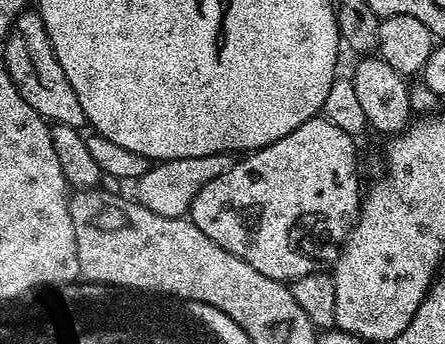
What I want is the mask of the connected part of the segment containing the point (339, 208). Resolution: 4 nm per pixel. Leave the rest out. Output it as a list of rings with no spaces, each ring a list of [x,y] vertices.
[[[318,114],[313,119],[303,122],[303,126],[291,130],[287,138],[279,138],[279,142],[271,142],[255,152],[242,155],[233,163],[231,170],[227,170],[227,174],[219,174],[219,178],[207,182],[207,186],[203,186],[199,194],[195,194],[193,205],[189,207],[187,213],[188,219],[192,220],[195,226],[199,226],[199,230],[203,230],[203,234],[207,234],[211,242],[223,246],[223,250],[235,254],[235,258],[243,258],[247,266],[255,266],[255,270],[259,270],[259,274],[267,274],[267,278],[292,282],[312,272],[322,271],[325,263],[328,265],[336,261],[337,253],[341,245],[345,243],[345,237],[349,235],[349,230],[359,215],[359,205],[363,199],[363,188],[357,185],[357,148],[353,142],[355,140],[352,135],[340,129],[339,126],[333,125],[325,116]]]

